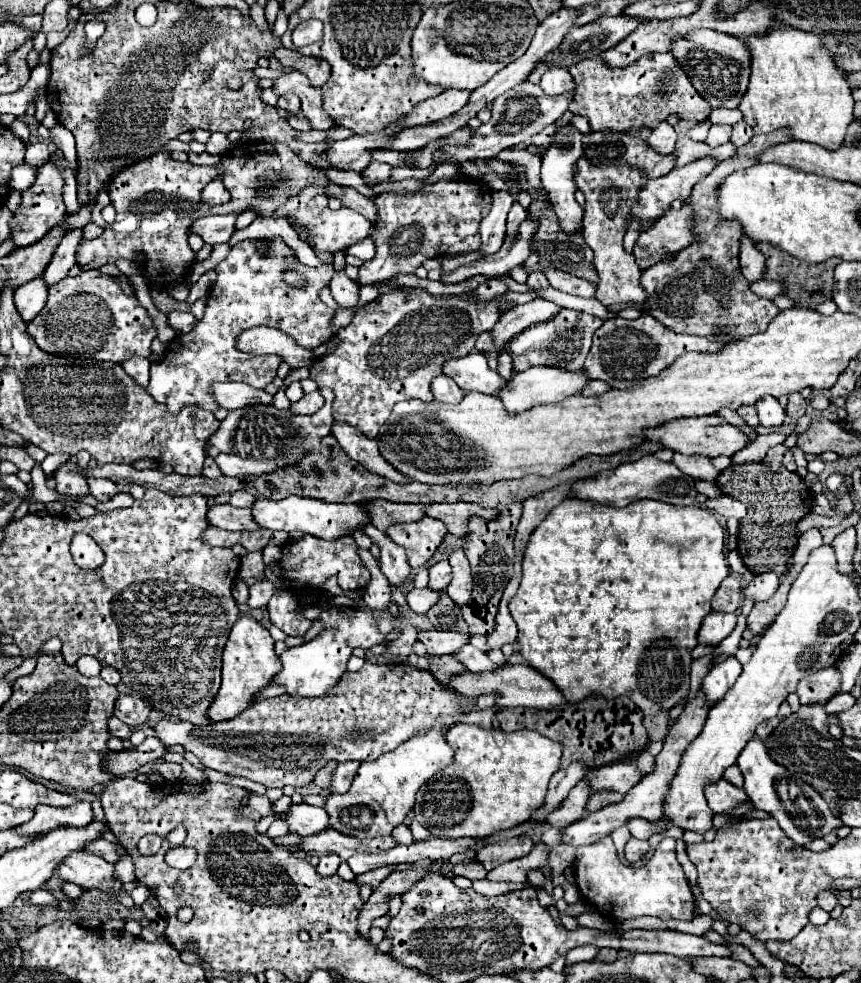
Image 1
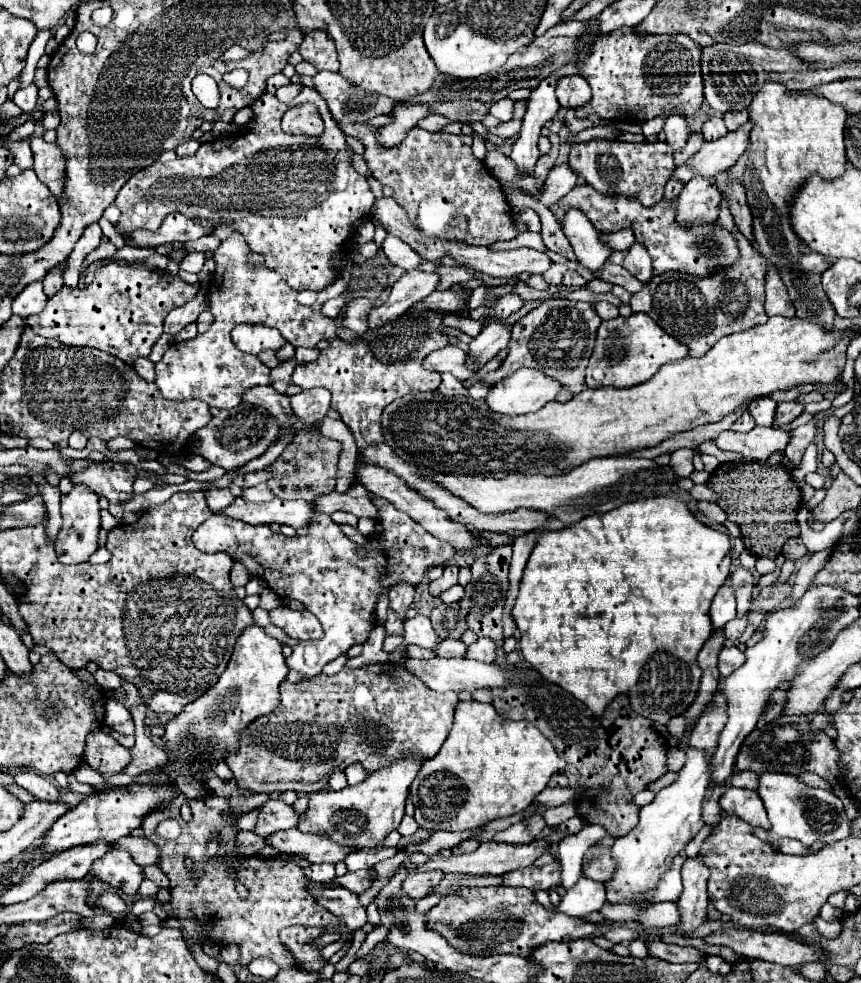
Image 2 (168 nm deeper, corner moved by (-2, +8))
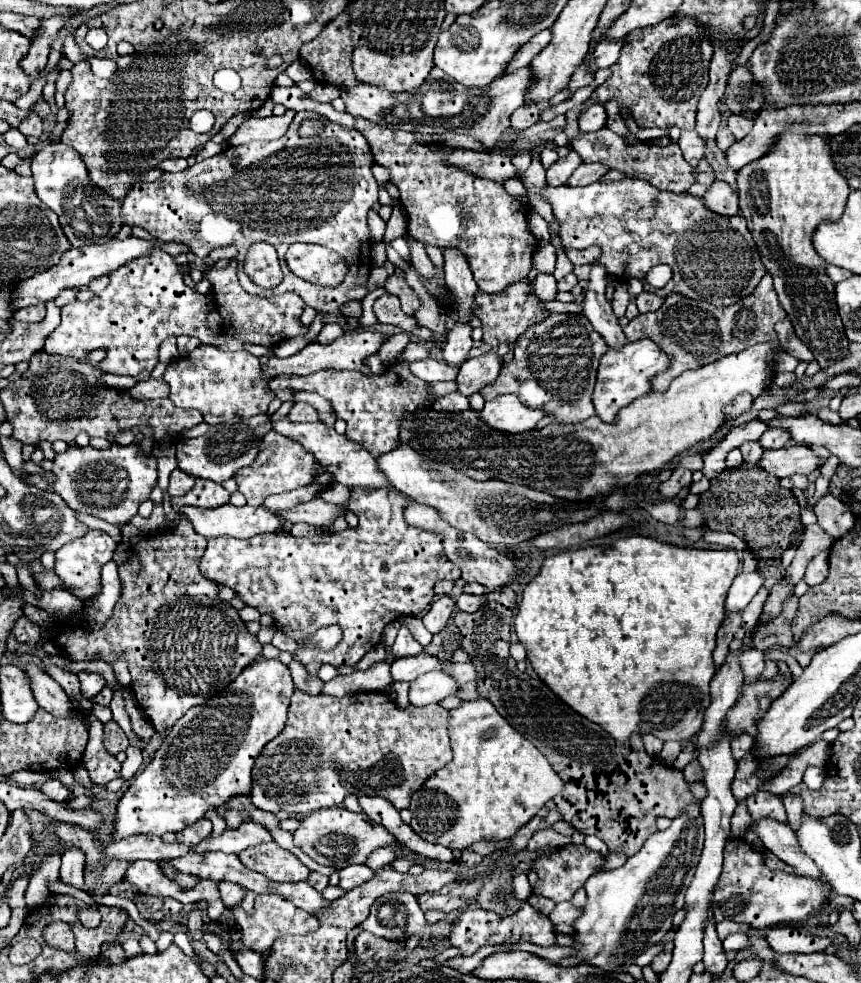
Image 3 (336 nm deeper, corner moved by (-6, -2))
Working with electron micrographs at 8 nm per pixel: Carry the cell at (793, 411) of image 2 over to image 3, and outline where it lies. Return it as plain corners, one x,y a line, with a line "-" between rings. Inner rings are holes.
768,428
764,434
762,434
762,440
758,440
762,444
762,448
782,448
790,442
790,432
786,428

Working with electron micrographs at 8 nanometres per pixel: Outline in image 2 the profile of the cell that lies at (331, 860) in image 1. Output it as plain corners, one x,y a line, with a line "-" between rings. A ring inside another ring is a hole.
312,864
308,868
310,872
306,872
306,876
312,882
330,882
336,874
334,874
334,864

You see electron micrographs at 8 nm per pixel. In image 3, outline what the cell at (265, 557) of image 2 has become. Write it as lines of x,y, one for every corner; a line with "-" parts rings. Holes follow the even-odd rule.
354,488
352,490
352,496
350,496
350,502
352,506
358,506
358,518
360,518
360,524
358,528
348,528
344,532
326,532
326,534
320,534
320,536
312,536
312,538
292,538
290,534
258,534
254,538
248,538
248,540
238,540
238,538
230,538
230,536
216,536
216,538
208,538
208,546
206,546
206,552
204,556
200,558
200,572
222,584
222,586
230,586
234,592
238,592
238,598
242,598
248,606
254,606
260,610
260,614
272,614
274,616
274,625
277,628
284,629
284,631
294,639
304,640
308,634
316,632
316,628
322,628
322,626
331,626
338,624
344,632
344,638
342,642
338,644
338,648
334,648
332,652
296,652
294,658
302,664
306,664
306,670
310,672
310,676
318,676
318,670
320,666
324,664
332,664
336,668
340,666
354,666
370,648
374,648
378,642
380,642
380,636
382,636
382,628
388,624
388,622
394,622
396,618
400,616
418,616
420,612
424,612
432,600
434,600
434,584
438,580
458,580
460,578
460,572
458,568
446,558
444,550
442,550
442,542
438,540
438,536
430,536
430,532
418,532
418,528
414,526
408,526
404,522
404,516
402,516
402,508
406,506
406,496
400,496
398,492
390,492
390,490
366,490
366,488

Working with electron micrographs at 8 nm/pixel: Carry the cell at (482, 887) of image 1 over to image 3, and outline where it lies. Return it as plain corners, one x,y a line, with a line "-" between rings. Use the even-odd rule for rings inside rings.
570,844
564,846
548,856
542,856
534,862
534,866
538,866
538,882
534,884
532,892
544,898
552,898
554,902
566,902
572,900
574,892
592,876
598,872
598,868
604,864
604,858
598,852
588,850
584,844

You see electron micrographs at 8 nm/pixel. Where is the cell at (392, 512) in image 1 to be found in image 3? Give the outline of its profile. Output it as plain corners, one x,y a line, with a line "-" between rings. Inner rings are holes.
320,496
310,500
310,502
304,502
304,504
298,504
286,512
278,512
278,516
282,516
286,522
290,524
296,524
296,522
308,522
312,526
330,526
338,516
346,516
346,508
340,508
336,504
330,504
330,502
324,502

